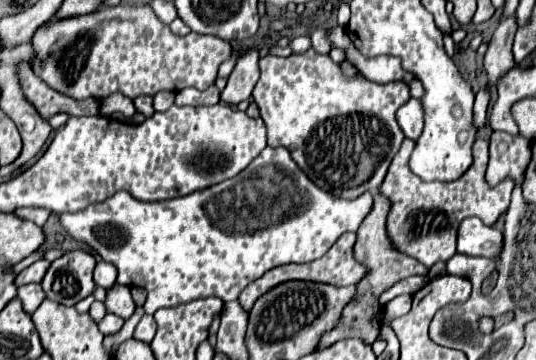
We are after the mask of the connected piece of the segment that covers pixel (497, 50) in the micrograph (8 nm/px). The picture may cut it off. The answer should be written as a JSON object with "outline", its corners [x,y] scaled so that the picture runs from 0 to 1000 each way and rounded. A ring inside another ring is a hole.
{"outline":[[[944,50],[925,78],[910,144],[903,156],[903,194],[910,206],[910,239],[925,233],[937,206],[948,200],[948,189],[959,189],[959,156],[955,156],[955,117],[963,94],[963,50]]]}

